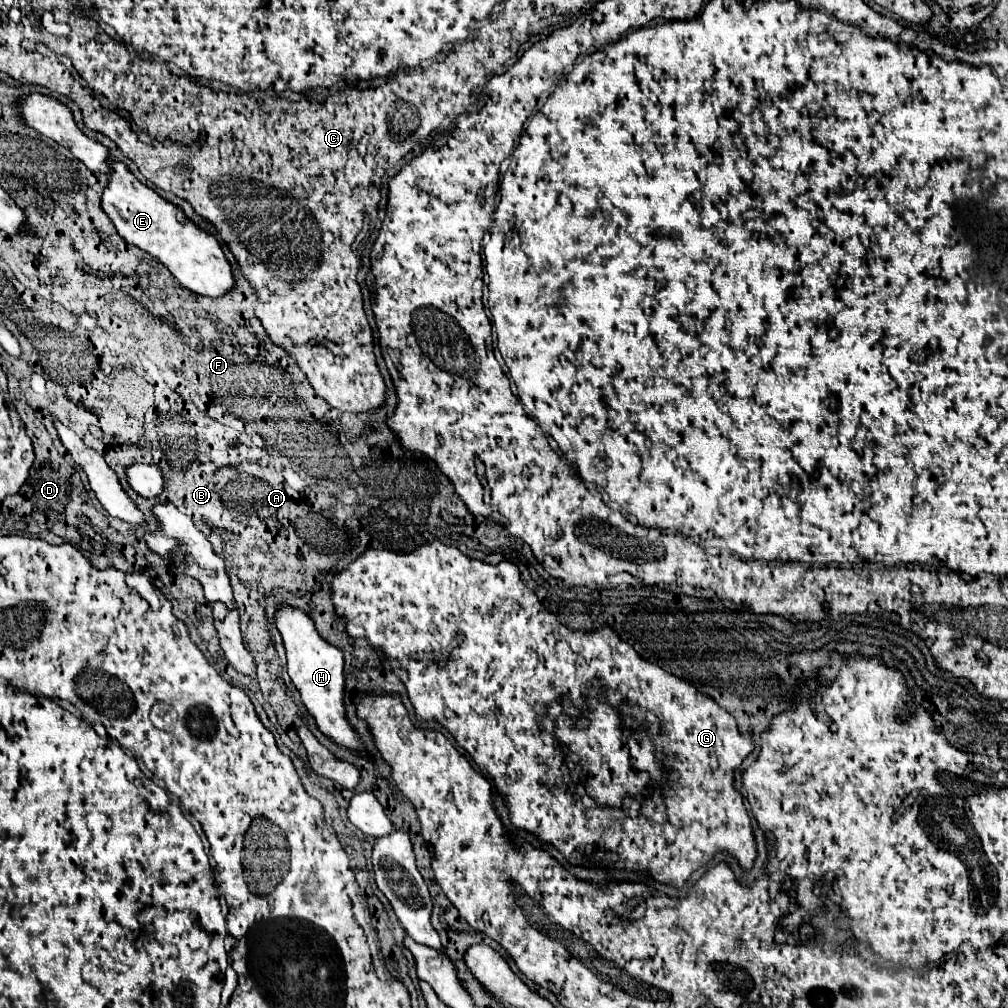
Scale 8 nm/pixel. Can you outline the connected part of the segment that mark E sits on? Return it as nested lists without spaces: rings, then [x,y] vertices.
[[[109,159],[109,167],[111,175],[101,195],[101,209],[115,225],[121,239],[159,259],[185,289],[207,297],[225,295],[233,287],[233,275],[219,241],[189,221],[179,207],[159,197],[147,185],[139,183],[121,161]]]

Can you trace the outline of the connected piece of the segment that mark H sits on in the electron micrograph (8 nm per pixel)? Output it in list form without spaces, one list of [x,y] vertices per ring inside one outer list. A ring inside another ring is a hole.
[[[279,605],[275,613],[277,629],[283,637],[285,651],[287,651],[287,671],[301,693],[301,701],[307,707],[307,711],[313,715],[317,729],[331,739],[335,745],[341,745],[349,751],[357,751],[365,757],[367,749],[353,729],[353,725],[347,721],[347,711],[345,711],[345,677],[343,677],[343,655],[337,647],[325,643],[321,635],[317,635],[317,629],[313,627],[313,621],[303,613],[293,607]]]

